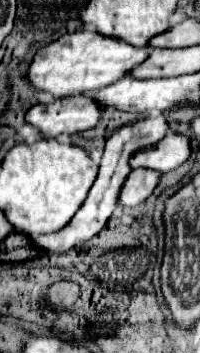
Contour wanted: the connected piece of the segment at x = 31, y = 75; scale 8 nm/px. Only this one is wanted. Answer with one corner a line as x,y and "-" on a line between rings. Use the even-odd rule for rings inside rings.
77,31
37,51
29,65
27,81
33,89
51,93
53,97
65,97
75,93
95,93
115,83
117,79
125,77
135,65
143,63
143,59
147,57
149,57
147,49
131,47
119,39
103,37
95,31

